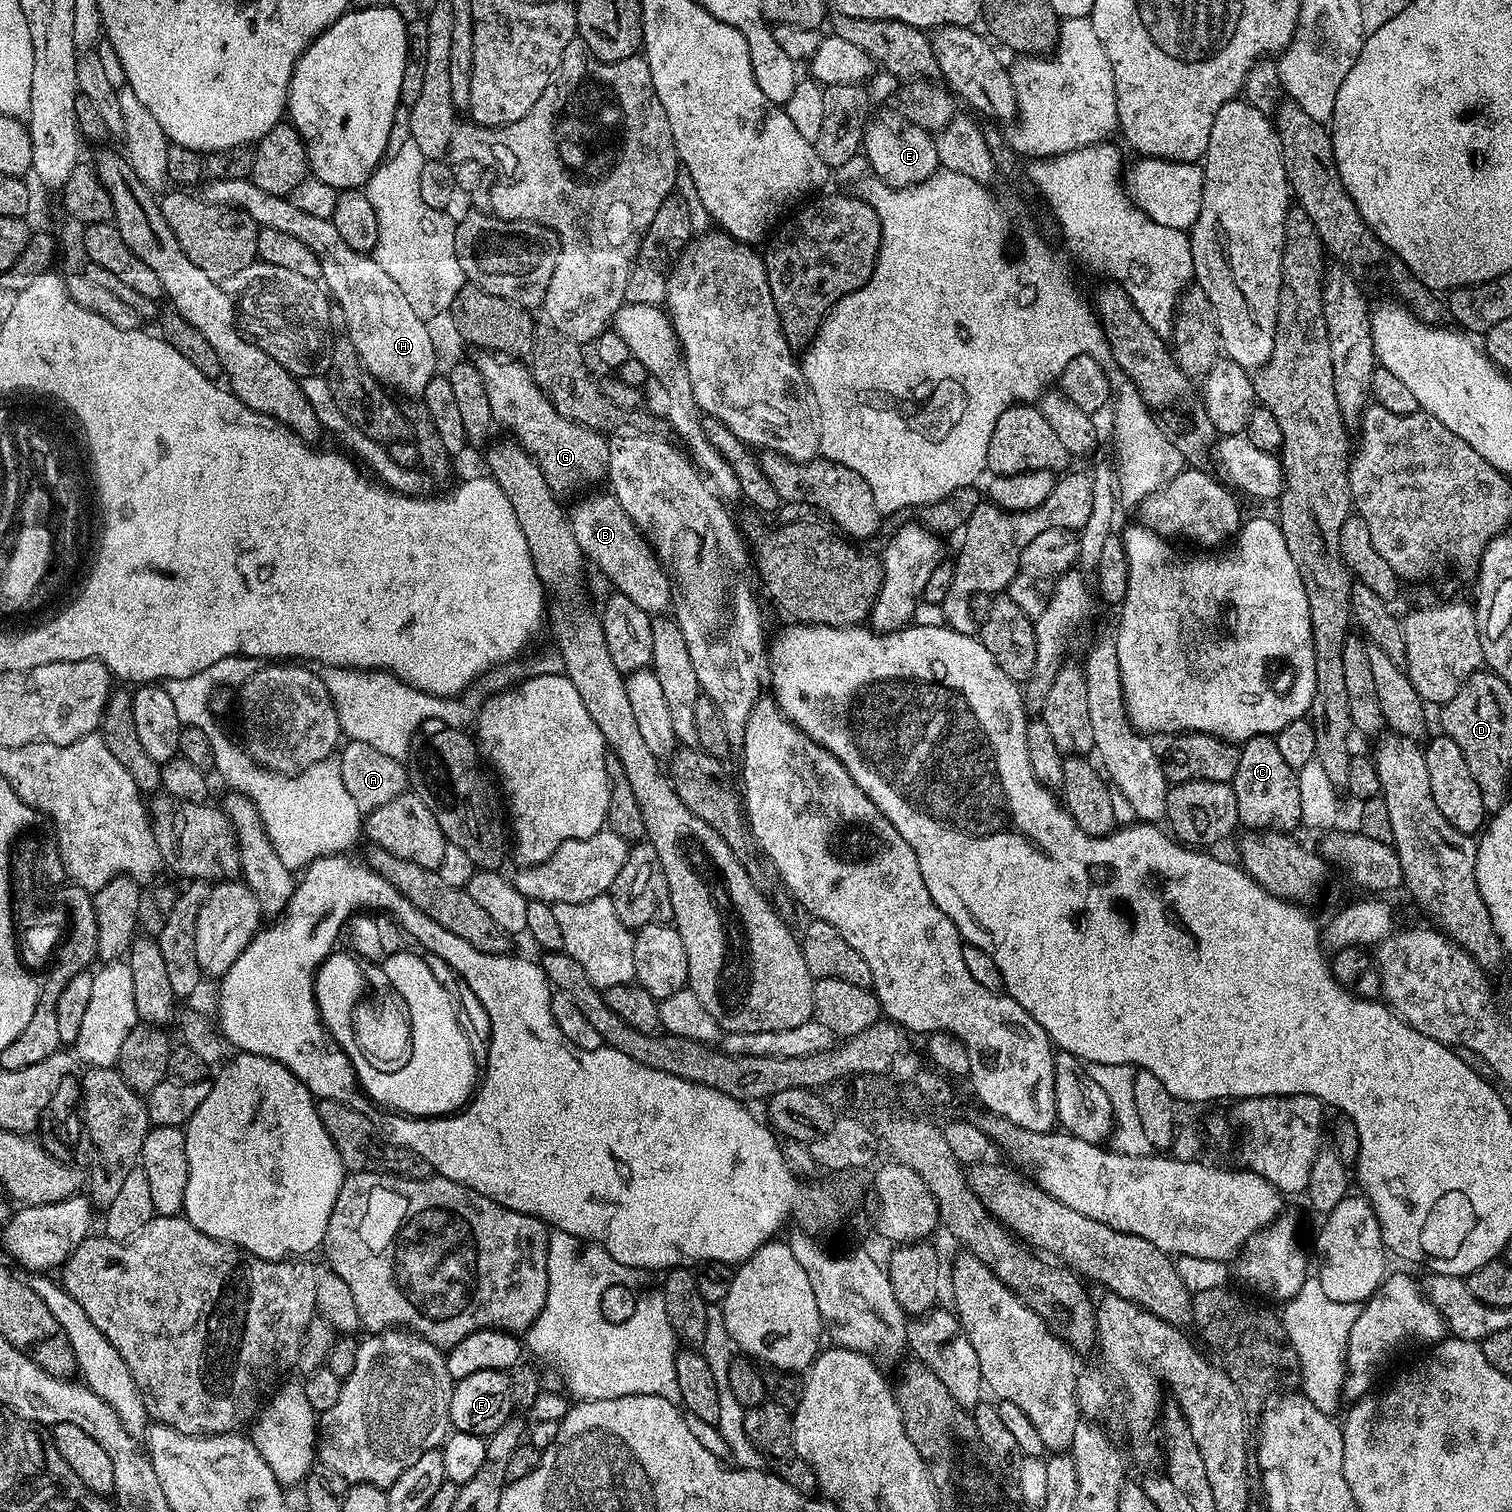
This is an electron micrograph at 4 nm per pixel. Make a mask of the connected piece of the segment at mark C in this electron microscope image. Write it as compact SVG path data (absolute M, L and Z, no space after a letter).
M1255 736L1239 745L1238 770L1231 780L1238 802L1240 824L1248 830L1291 833L1301 827L1302 801L1298 799L1297 769L1282 759L1272 736Z

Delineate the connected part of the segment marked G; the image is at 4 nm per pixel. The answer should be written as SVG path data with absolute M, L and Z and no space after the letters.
M484 354L481 357L481 360L478 360L478 367L484 379L486 394L490 398L493 421L499 427L501 424L502 427L512 431L511 439L521 444L531 454L555 496L558 498L576 496L583 488L588 488L607 477L609 437L605 433L586 428L563 417L552 405L545 389L536 384L531 367L527 363L517 362L512 358L497 358L492 354Z

